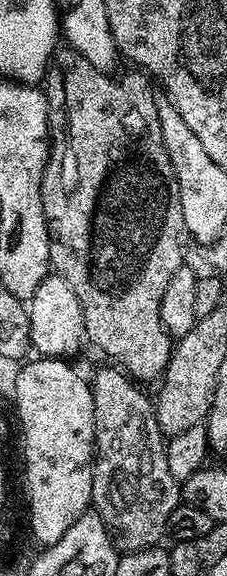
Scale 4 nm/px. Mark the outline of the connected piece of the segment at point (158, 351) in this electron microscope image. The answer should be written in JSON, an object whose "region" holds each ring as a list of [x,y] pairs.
{"region":[[[71,49],[55,50],[52,65],[47,67],[44,80],[46,104],[50,110],[50,160],[46,162],[46,172],[42,178],[42,208],[46,214],[46,225],[50,228],[50,261],[53,270],[61,275],[64,281],[68,281],[68,285],[72,285],[72,293],[76,293],[80,301],[80,309],[84,313],[86,339],[94,342],[110,358],[107,360],[117,364],[131,379],[143,381],[142,379],[157,380],[170,360],[172,336],[160,317],[160,305],[164,289],[168,289],[168,281],[172,281],[172,273],[176,273],[176,269],[180,269],[187,262],[186,246],[191,246],[192,240],[188,225],[184,225],[184,209],[180,209],[180,189],[176,173],[170,164],[168,149],[164,149],[164,136],[160,133],[156,91],[150,88],[151,80],[145,74],[137,74],[122,75],[119,79],[113,79],[114,75],[110,71],[101,71],[80,53]]]}

